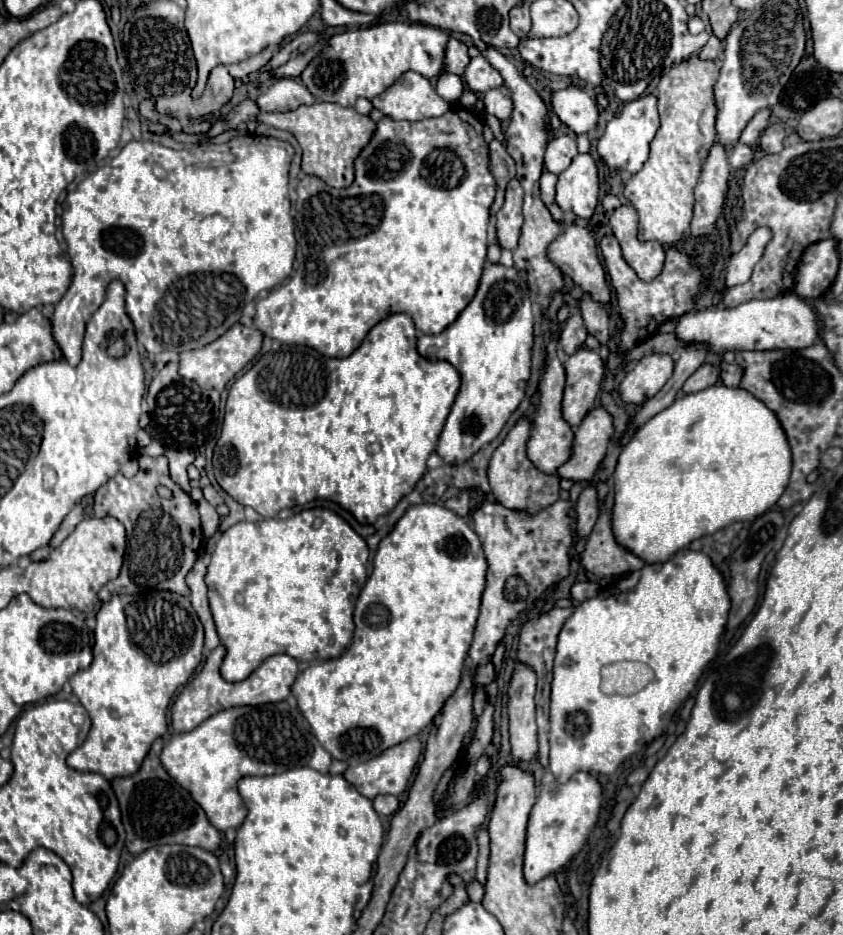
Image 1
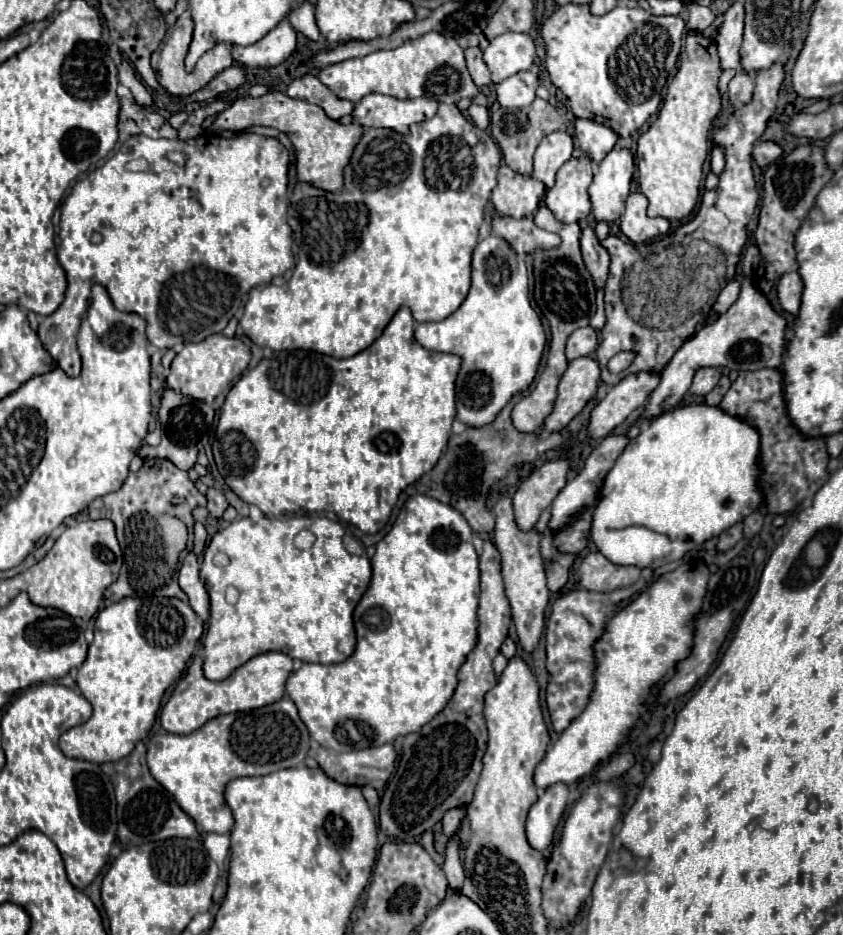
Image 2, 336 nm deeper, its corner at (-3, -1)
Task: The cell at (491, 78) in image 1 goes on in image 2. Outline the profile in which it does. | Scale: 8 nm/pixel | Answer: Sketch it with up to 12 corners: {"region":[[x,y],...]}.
{"region":[[508,32],[490,40],[484,62],[498,84],[534,64],[528,34]]}

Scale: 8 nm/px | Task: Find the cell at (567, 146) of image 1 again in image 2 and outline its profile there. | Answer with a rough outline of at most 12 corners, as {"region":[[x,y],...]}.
{"region":[[548,134],[534,154],[532,176],[554,186],[572,158],[570,134]]}

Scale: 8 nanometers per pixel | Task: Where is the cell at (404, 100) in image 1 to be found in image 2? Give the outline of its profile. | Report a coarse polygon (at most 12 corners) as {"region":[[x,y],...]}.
{"region":[[368,94],[352,112],[364,128],[408,134],[438,102]]}

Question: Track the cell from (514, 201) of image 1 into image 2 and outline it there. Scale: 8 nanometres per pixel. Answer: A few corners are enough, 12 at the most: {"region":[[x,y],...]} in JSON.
{"region":[[506,164],[498,170],[492,206],[532,216],[546,186]]}

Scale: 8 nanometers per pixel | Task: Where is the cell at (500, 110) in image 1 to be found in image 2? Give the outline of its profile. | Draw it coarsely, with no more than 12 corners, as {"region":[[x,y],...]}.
{"region":[[516,72],[496,86],[504,108],[528,106],[536,98],[538,74]]}

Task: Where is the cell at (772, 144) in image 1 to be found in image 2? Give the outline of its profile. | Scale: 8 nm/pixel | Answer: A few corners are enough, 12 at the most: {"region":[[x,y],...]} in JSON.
{"region":[[758,142],[752,160],[766,168],[782,156],[776,142]]}

